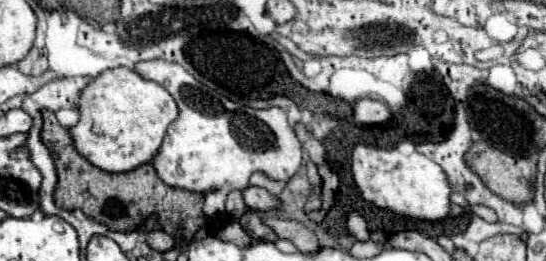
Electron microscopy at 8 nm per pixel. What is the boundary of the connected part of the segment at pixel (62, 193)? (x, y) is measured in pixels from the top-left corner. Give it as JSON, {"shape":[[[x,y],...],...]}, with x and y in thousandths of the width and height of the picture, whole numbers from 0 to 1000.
{"shape":[[[77,421],[77,544],[95,575],[95,605],[103,605],[103,659],[106,659],[106,705],[103,705],[103,782],[121,805],[147,797],[154,820],[168,828],[176,851],[194,858],[201,881],[238,889],[264,858],[264,843],[275,820],[289,820],[297,874],[308,897],[322,897],[330,874],[341,904],[341,920],[352,920],[359,881],[366,866],[381,866],[385,843],[370,812],[374,743],[359,743],[333,720],[304,713],[300,751],[300,697],[286,674],[286,651],[275,628],[253,636],[238,659],[201,667],[176,636],[168,636],[154,598],[147,598],[132,552],[132,529],[121,490],[114,490],[92,421]]]}

